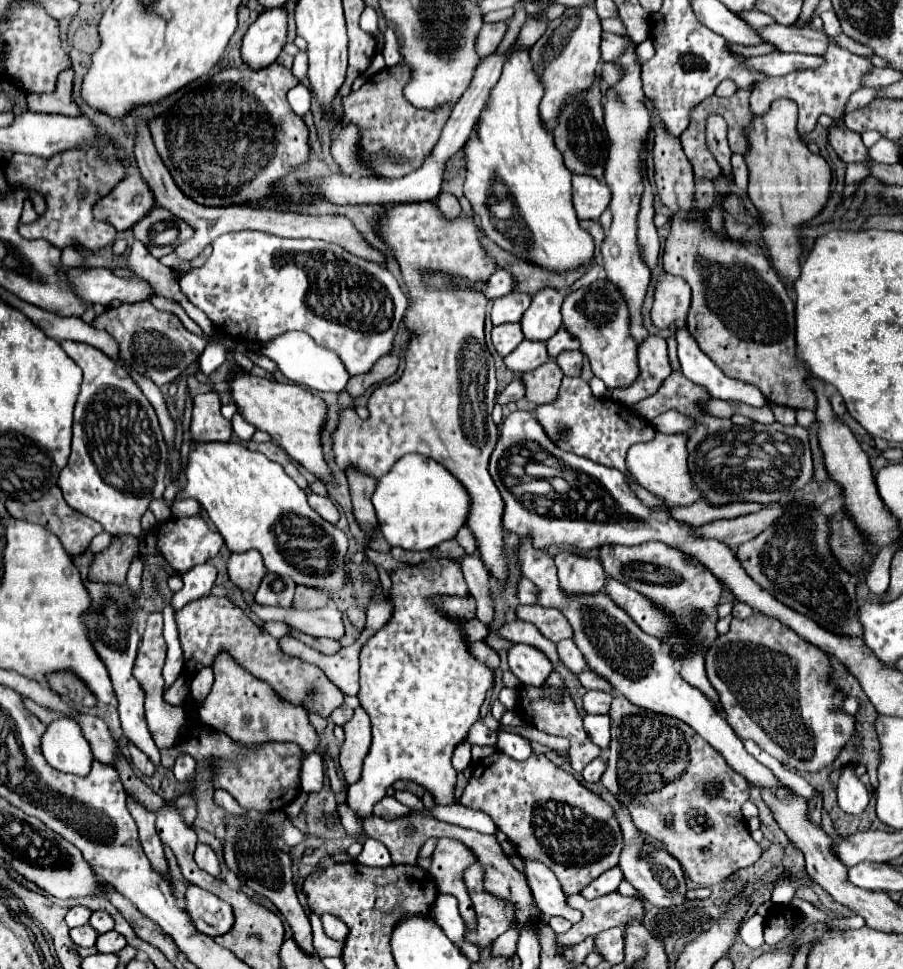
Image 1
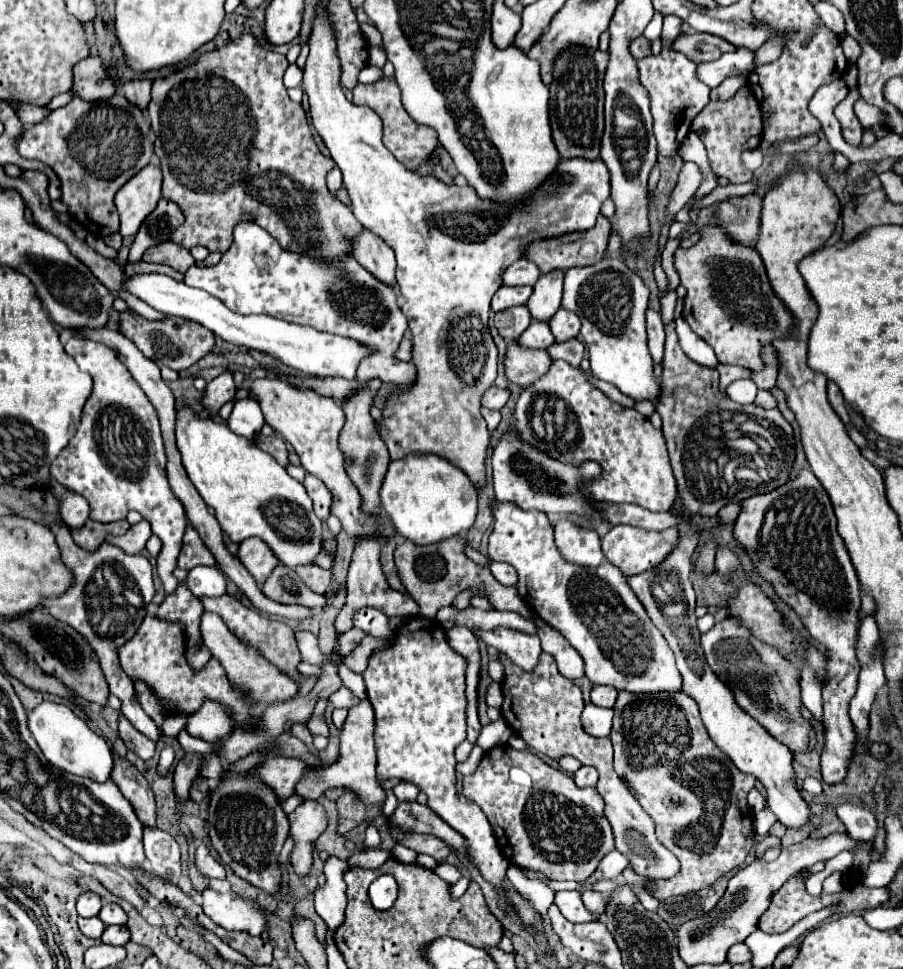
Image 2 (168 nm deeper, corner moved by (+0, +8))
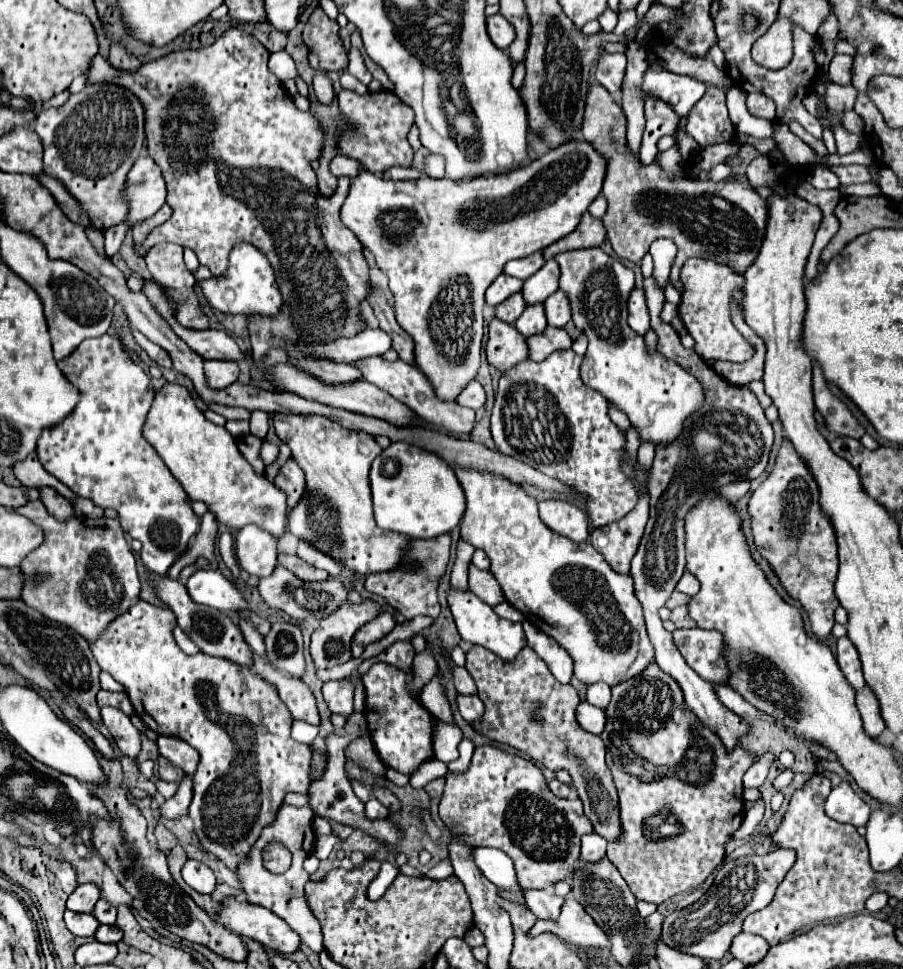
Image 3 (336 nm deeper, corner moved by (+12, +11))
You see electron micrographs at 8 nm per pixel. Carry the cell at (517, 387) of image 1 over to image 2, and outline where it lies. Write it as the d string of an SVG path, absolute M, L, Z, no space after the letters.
M493 385L491 389L487 389L487 393L483 393L481 405L487 409L501 409L507 403L507 399L509 399L509 391Z

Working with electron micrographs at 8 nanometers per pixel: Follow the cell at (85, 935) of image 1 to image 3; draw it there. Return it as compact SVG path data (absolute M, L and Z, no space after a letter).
M65 910L65 924L75 936L93 936L99 928L99 922L93 914L77 914L71 910Z

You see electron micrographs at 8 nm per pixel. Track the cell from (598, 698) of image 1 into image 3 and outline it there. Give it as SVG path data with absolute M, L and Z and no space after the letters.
M597 682L587 688L587 702L589 704L593 704L597 708L605 708L609 700L611 700L611 688L605 682Z

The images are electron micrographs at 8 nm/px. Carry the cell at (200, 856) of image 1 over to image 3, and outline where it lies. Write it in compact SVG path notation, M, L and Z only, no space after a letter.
M189 858L189 860L185 862L181 874L183 874L183 880L185 880L191 888L195 888L197 892L201 892L201 894L211 894L213 888L215 888L213 870L211 870L207 864L199 862L199 860Z

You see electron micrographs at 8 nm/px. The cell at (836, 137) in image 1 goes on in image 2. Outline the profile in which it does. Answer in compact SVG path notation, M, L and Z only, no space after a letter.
M849 93L839 105L837 105L837 119L843 127L843 137L849 145L855 145L859 147L861 145L861 135L863 135L863 127L859 125L855 113L853 113L853 103L855 103L855 97L851 97L853 93Z

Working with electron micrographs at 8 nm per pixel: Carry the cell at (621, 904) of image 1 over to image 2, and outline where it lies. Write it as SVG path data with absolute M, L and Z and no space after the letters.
M585 891L583 895L583 903L585 903L585 907L587 909L591 909L593 913L597 913L597 915L601 915L603 911L605 911L605 897L601 895L601 893L597 893L597 891Z

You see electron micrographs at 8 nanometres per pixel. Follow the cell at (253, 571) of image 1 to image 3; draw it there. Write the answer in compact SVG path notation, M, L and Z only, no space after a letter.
M251 524L239 530L235 540L235 554L239 566L259 578L269 576L277 566L277 542L271 538L271 534Z

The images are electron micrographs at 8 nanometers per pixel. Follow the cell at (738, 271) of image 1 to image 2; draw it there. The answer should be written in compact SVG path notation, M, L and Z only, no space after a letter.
M717 225L701 229L701 241L691 249L677 249L675 267L687 289L685 321L713 347L719 363L763 369L761 345L775 337L787 337L793 317L773 293L763 261L753 247L743 247L727 239Z

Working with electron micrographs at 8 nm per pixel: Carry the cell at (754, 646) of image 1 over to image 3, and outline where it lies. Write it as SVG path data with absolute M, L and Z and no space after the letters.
M675 630L673 640L687 664L705 680L713 684L729 684L729 668L723 656L727 642L715 630Z

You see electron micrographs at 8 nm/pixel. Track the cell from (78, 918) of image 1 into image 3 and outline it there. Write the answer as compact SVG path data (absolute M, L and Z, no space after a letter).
M79 884L71 892L67 900L67 908L73 912L93 912L97 900L99 900L99 888L95 884Z

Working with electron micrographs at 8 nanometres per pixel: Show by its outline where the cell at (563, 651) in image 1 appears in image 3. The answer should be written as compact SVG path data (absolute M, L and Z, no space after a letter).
M525 620L523 630L527 636L527 644L545 660L545 664L547 664L549 672L555 676L555 680L559 680L561 684L569 684L569 680L573 676L571 656L561 646L555 646L555 642L551 642L551 638L547 638L547 634L543 634L539 628L535 628L535 624Z

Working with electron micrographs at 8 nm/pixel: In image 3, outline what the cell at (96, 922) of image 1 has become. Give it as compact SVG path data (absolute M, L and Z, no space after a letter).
M99 900L99 902L95 904L93 916L95 916L95 918L101 922L101 924L115 924L117 910L115 910L115 906L111 906L109 902L105 902L105 900Z

